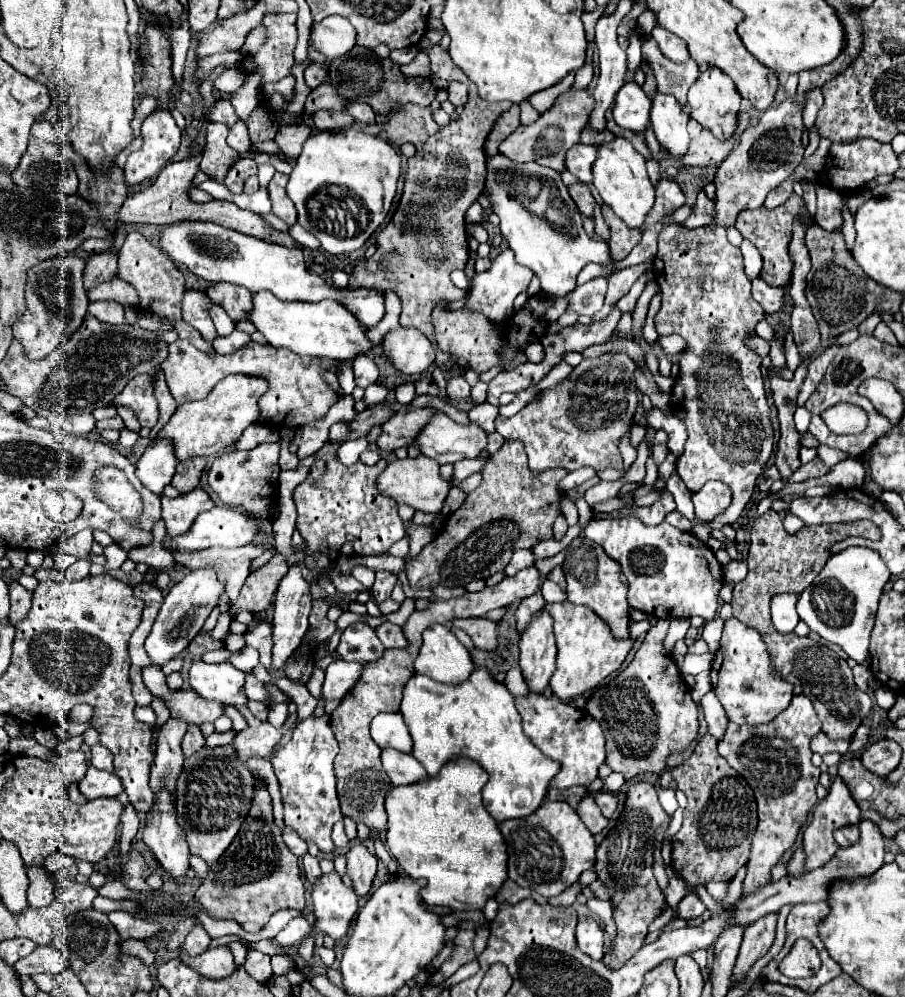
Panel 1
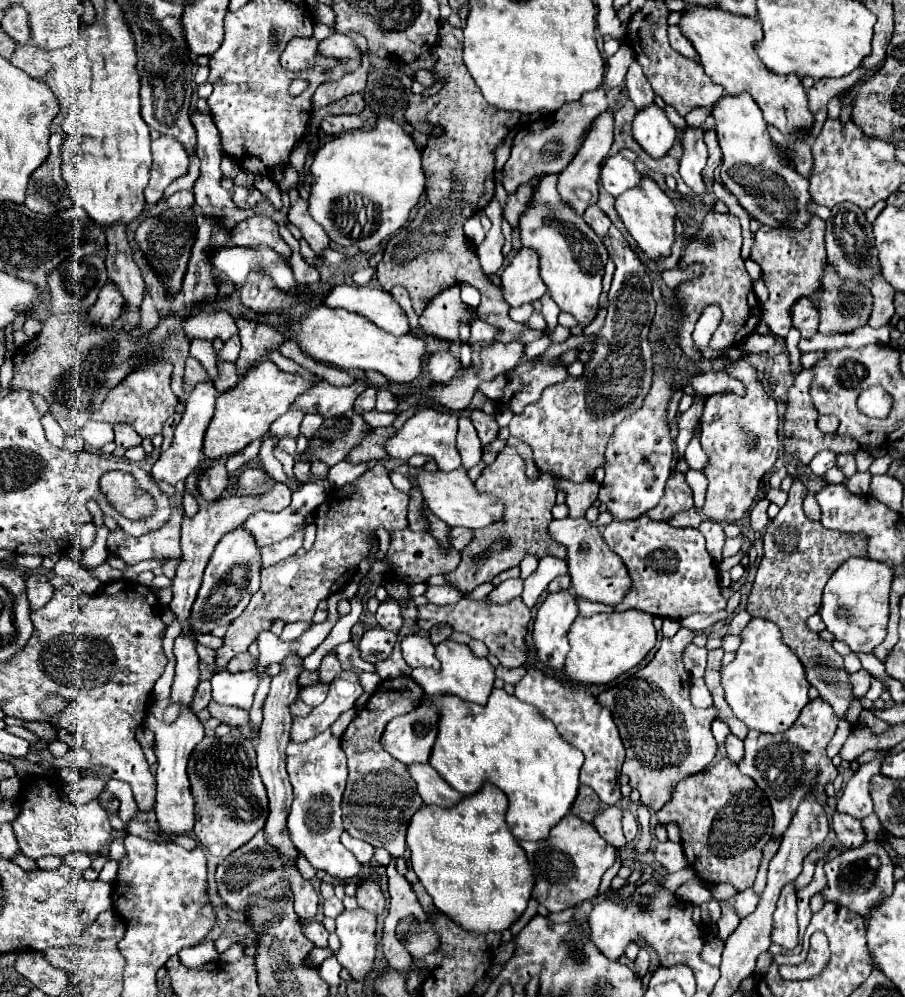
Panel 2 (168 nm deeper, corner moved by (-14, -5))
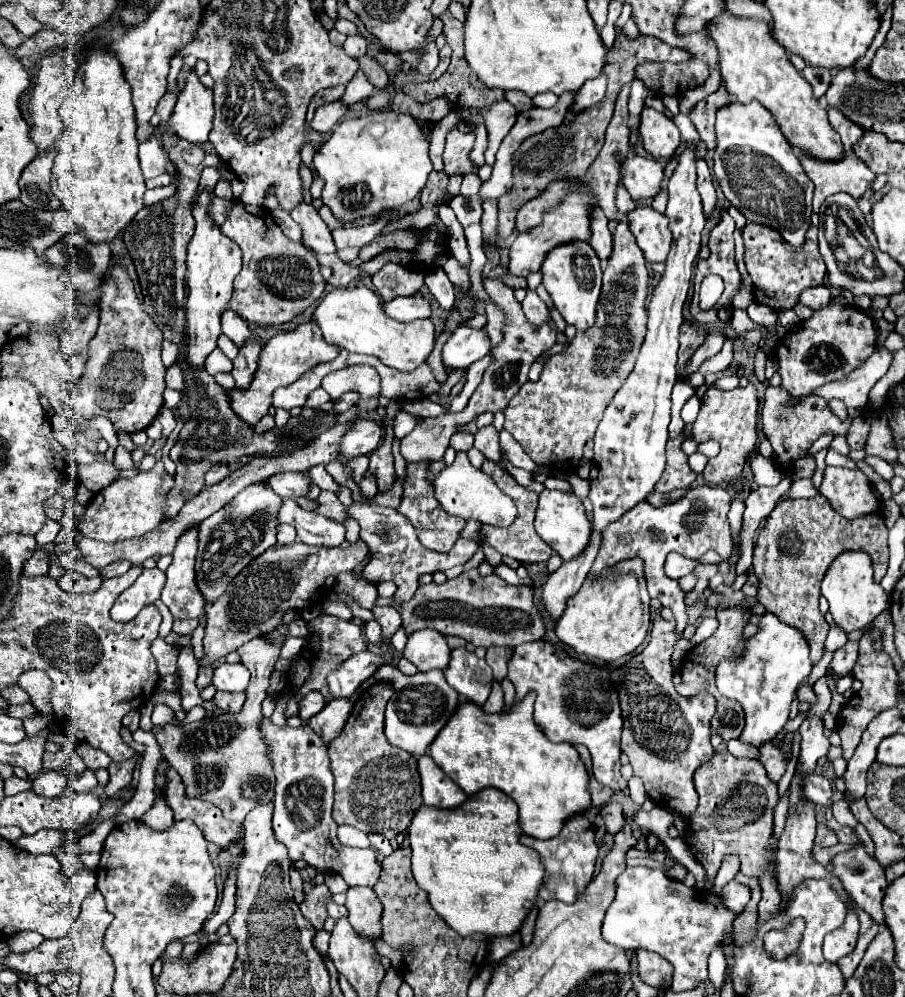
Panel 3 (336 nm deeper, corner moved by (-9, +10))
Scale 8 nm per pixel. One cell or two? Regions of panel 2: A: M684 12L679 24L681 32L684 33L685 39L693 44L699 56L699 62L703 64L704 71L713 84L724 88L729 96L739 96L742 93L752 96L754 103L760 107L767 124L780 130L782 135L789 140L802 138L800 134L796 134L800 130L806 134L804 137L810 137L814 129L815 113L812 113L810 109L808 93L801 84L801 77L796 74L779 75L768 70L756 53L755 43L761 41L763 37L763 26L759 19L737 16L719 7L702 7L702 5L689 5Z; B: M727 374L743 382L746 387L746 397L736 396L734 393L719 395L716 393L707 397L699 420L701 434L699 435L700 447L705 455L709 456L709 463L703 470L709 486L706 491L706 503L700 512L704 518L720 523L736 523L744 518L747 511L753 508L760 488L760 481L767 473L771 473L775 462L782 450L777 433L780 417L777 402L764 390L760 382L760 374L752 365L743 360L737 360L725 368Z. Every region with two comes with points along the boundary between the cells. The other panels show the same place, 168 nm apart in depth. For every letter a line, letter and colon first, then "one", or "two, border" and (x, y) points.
A: one
B: one

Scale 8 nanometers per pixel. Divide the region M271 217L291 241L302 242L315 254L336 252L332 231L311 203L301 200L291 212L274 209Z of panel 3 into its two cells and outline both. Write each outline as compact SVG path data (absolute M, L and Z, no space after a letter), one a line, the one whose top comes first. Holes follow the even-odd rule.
M300 201L290 212L293 220L302 229L302 244L315 254L332 254L336 247L332 239L332 231L311 203Z
M277 208L272 210L271 217L274 218L275 224L279 226L281 231L283 231L291 241L302 242L302 229L300 225L293 220L290 212Z

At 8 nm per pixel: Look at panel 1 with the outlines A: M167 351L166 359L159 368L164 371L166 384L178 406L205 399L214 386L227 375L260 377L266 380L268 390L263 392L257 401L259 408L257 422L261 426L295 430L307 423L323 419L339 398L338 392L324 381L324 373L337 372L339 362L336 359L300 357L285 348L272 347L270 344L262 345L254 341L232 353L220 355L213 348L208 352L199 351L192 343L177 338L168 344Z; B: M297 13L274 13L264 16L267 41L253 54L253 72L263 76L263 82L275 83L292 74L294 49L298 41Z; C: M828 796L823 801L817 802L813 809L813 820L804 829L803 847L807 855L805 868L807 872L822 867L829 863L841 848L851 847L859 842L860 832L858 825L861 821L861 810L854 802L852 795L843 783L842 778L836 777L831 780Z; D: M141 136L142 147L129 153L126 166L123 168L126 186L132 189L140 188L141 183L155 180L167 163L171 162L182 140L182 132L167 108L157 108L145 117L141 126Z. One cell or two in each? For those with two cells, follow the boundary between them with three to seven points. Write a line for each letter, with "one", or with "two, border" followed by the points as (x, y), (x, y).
A: one
B: one
C: two, border (857, 826), (842, 826), (833, 833), (833, 838), (840, 848)
D: one

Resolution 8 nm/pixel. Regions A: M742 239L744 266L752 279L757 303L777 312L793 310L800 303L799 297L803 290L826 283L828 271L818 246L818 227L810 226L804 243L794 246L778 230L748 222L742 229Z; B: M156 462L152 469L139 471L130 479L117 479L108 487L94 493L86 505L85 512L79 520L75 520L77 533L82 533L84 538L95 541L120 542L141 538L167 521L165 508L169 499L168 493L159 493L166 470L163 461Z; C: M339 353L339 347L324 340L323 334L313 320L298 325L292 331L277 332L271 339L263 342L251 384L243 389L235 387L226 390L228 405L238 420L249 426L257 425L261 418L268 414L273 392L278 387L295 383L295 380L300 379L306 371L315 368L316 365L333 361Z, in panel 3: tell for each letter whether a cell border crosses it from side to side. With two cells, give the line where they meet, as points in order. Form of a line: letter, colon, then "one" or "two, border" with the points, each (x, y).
A: one
B: one
C: one

